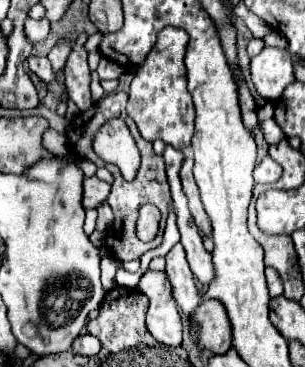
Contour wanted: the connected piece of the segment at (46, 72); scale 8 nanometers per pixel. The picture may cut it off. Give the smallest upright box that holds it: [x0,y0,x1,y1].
[28,56,56,84]

